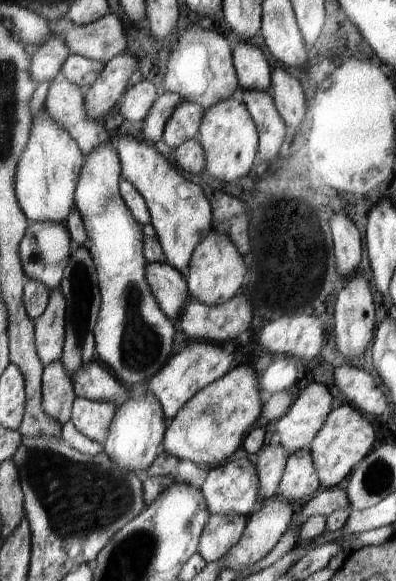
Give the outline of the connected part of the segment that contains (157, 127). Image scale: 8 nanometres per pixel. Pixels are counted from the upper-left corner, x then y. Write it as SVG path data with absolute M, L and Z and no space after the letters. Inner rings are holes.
M166 91L157 96L143 121L144 137L154 143L159 141L165 133L170 117L182 105L182 101L183 98L178 93Z

